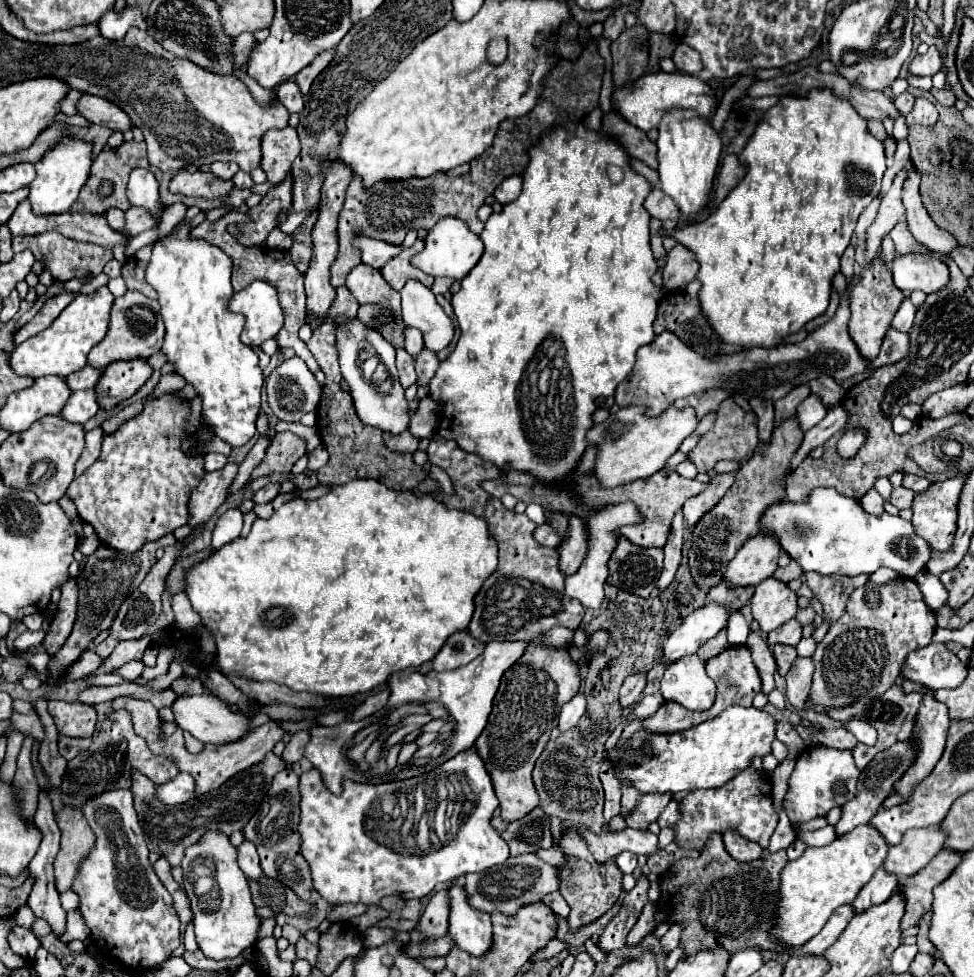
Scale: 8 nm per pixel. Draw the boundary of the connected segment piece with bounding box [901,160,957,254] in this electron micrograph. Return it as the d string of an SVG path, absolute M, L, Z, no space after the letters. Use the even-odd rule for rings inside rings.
M909 160L903 168L907 172L907 180L903 184L903 206L905 206L905 214L907 214L907 224L909 224L909 232L913 234L913 238L927 246L933 252L951 252L957 246L957 240L935 226L935 222L931 220L929 212L925 210L923 202L921 202L921 194L919 194L919 172L915 170L913 162Z

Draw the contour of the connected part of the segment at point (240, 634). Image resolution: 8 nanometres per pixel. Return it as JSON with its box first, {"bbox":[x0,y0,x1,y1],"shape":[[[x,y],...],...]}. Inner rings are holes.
{"bbox":[185,480,497,698],"shape":[[[351,480],[349,484],[331,488],[317,500],[289,500],[269,520],[255,520],[247,538],[237,538],[221,546],[205,562],[187,572],[185,592],[193,610],[201,616],[203,626],[215,636],[217,660],[225,674],[239,674],[257,682],[277,682],[291,690],[311,690],[313,694],[343,698],[385,684],[389,674],[405,668],[419,668],[423,662],[433,660],[445,640],[467,628],[473,614],[473,600],[483,580],[495,572],[497,544],[487,532],[487,522],[475,514],[447,510],[447,506],[433,494],[417,496],[415,492],[395,492],[375,480]]]}

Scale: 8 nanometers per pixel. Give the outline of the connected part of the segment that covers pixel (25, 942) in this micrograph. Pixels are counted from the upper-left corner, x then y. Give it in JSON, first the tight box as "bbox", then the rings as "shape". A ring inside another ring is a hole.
{"bbox":[9,926,39,960],"shape":[[[15,926],[13,932],[9,934],[9,944],[11,944],[11,950],[27,960],[31,960],[39,948],[39,940],[37,936],[31,932],[31,930],[25,930],[25,928],[19,928]]]}

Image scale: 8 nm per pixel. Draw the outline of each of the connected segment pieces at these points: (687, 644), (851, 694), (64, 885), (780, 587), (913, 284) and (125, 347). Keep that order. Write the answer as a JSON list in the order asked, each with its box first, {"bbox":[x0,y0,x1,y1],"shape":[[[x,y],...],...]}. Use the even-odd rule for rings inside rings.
[{"bbox":[663,604,727,668],"shape":[[[707,604],[691,612],[675,632],[669,632],[663,642],[665,668],[675,660],[695,654],[701,644],[713,638],[721,628],[727,626],[727,610],[717,604]]]},{"bbox":[809,576,935,708],"shape":[[[905,576],[895,578],[893,582],[887,584],[873,584],[867,582],[859,586],[847,600],[847,610],[845,614],[831,626],[831,630],[825,634],[823,642],[817,646],[813,654],[815,662],[815,672],[813,672],[813,686],[809,700],[813,706],[821,708],[843,708],[855,702],[861,696],[879,696],[887,688],[893,686],[895,678],[899,676],[899,668],[903,664],[903,658],[907,652],[917,650],[921,646],[927,646],[931,642],[931,636],[935,632],[935,612],[927,608],[919,586]]]},{"bbox":[55,810,95,892],"shape":[[[55,810],[55,820],[61,830],[61,848],[55,858],[55,886],[59,892],[71,888],[81,860],[89,854],[95,836],[79,810]]]},{"bbox":[749,578,797,634],"shape":[[[775,578],[763,580],[749,602],[753,620],[759,622],[761,632],[769,634],[779,628],[787,620],[791,620],[797,612],[797,594],[787,588],[785,582]]]},{"bbox":[891,252,949,294],"shape":[[[909,252],[893,260],[891,264],[895,286],[909,294],[923,290],[925,294],[941,290],[949,282],[949,270],[937,256]]]},{"bbox":[87,292,165,368],"shape":[[[127,292],[125,296],[117,298],[111,308],[111,318],[109,318],[109,330],[105,338],[93,346],[93,350],[87,356],[87,364],[93,368],[107,368],[111,362],[117,360],[147,360],[151,354],[159,352],[165,336],[163,328],[163,318],[159,312],[159,302],[143,296],[141,292]]]}]

